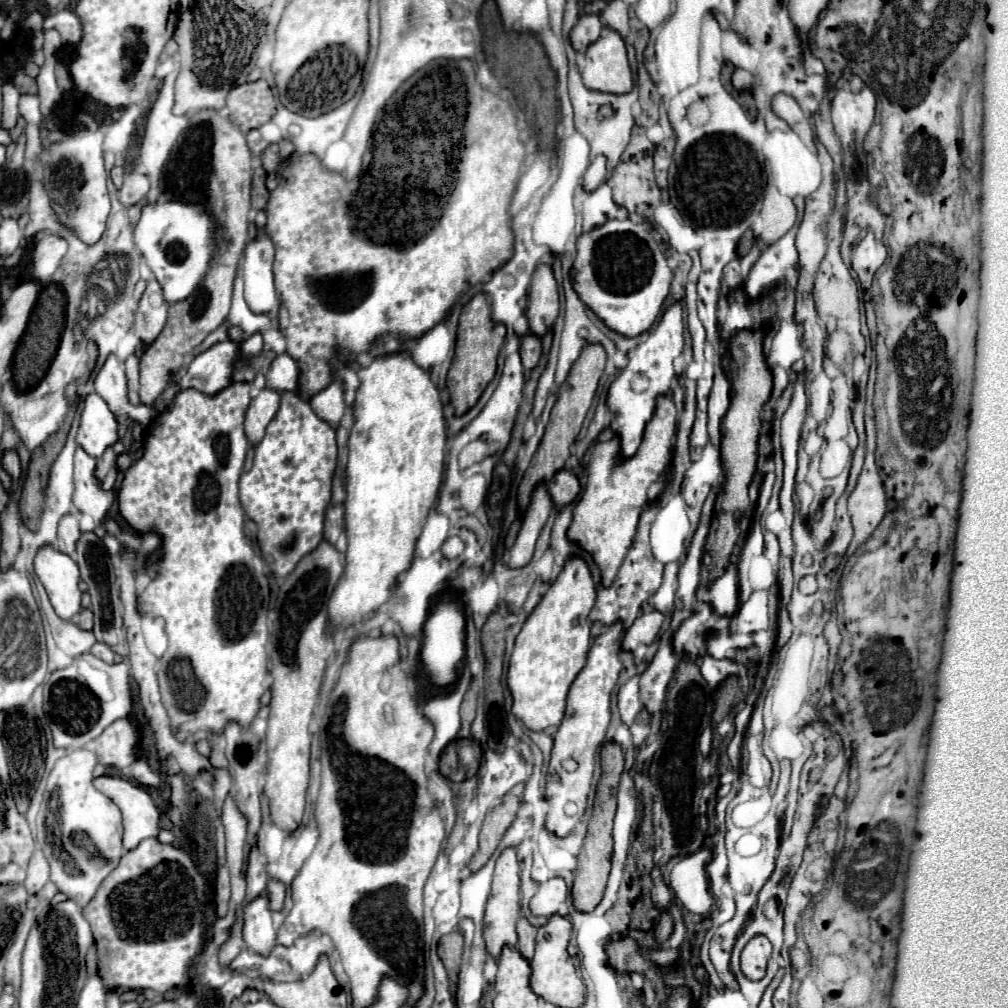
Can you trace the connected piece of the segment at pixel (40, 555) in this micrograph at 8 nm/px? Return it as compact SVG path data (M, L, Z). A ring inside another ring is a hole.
M47 544L35 554L35 574L43 582L47 596L55 612L63 620L71 620L81 612L81 590L79 590L79 568L75 560Z

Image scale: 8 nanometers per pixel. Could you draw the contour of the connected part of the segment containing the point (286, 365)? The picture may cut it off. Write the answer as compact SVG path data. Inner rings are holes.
M287 354L275 356L275 360L271 362L265 380L267 380L267 388L277 390L277 392L285 392L285 390L297 390L297 376L299 376L299 366L295 364L295 360Z

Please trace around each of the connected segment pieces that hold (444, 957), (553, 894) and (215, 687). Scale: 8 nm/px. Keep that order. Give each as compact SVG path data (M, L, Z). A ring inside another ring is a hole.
M459 932L443 934L439 940L439 958L447 968L451 990L455 990L455 984L457 984L461 954L463 954L463 936Z
M549 878L547 882L539 884L539 890L531 898L531 912L535 916L551 916L561 910L567 900L567 884L563 878Z
M231 384L225 390L221 390L217 396L207 396L201 394L193 388L183 390L181 394L177 394L175 402L155 418L155 426L149 428L147 436L145 436L145 454L139 462L135 462L123 478L121 490L119 490L119 514L127 520L127 524L131 528L135 528L137 532L157 532L163 536L163 558L159 564L159 576L139 594L139 610L149 612L153 616L161 616L165 618L165 630L169 636L169 648L165 652L165 660L167 660L167 670L161 670L159 674L159 686L161 686L161 700L163 706L167 710L169 716L169 724L171 730L175 732L175 738L185 742L189 740L193 734L197 732L205 732L205 734L223 734L223 728L227 726L227 722L237 722L241 728L249 728L253 718L257 716L259 708L261 708L261 694L265 692L265 676L267 676L267 606L269 606L269 584L267 584L267 576L263 574L263 560L253 552L249 538L243 534L243 508L239 504L239 494L237 494L237 484L239 484L239 476L243 472L243 462L245 462L245 454L247 454L247 438L243 432L243 418L245 418L245 410L249 406L249 384Z

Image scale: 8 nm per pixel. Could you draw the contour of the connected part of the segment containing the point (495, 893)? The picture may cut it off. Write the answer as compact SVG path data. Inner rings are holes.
M505 848L501 852L501 856L495 862L495 874L493 874L493 890L491 896L487 900L487 910L485 910L485 928L483 928L483 936L485 936L485 944L491 956L499 956L503 946L515 946L517 944L517 932L515 932L515 922L519 918L521 906L521 892L519 892L519 866L517 866L517 850L515 848Z

